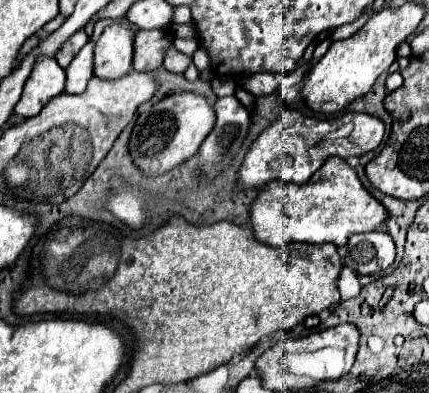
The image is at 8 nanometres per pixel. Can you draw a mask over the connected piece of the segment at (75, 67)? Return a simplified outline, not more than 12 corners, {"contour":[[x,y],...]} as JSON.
{"contour":[[93,44],[65,68],[65,92],[81,94],[93,78]]}

